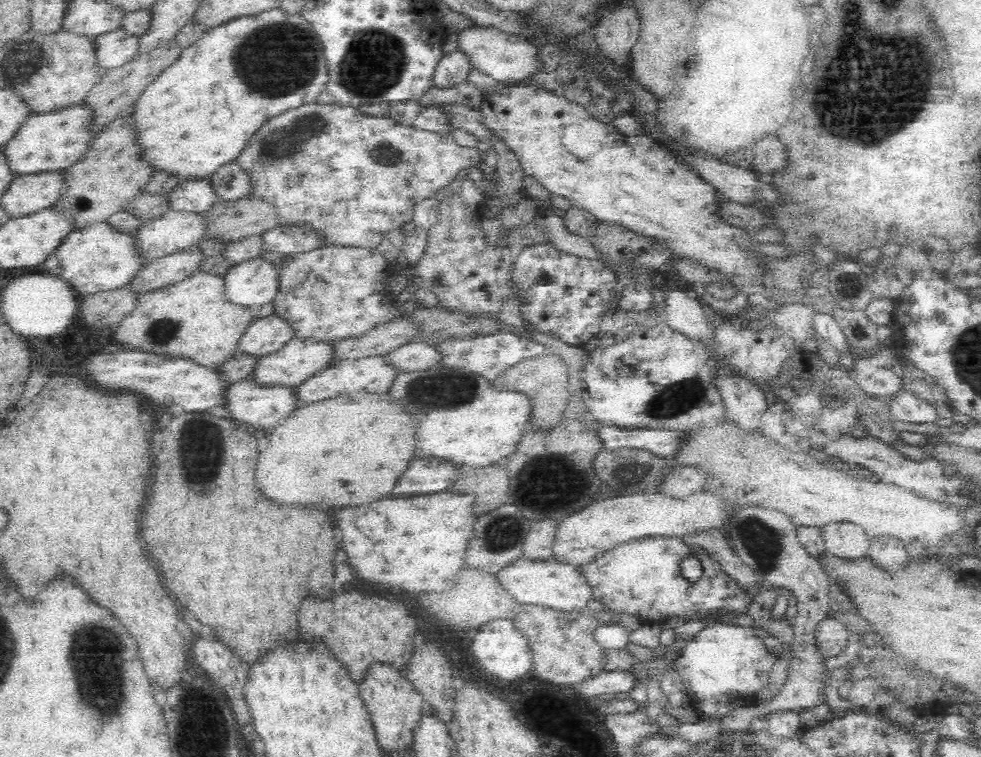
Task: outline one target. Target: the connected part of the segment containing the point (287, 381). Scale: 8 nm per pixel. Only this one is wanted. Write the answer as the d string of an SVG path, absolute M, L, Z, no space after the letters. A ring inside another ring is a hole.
M312 338L290 339L284 348L276 350L263 356L257 364L256 371L253 372L254 380L260 380L261 384L282 384L282 385L299 385L308 380L316 373L332 366L335 358L334 340L314 340Z

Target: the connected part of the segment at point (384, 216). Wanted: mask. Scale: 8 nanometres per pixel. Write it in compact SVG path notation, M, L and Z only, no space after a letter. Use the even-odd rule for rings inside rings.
M312 103L284 112L282 115L276 116L274 120L266 122L256 132L256 136L250 138L250 144L246 144L246 152L242 152L235 161L251 176L253 190L250 194L265 198L265 200L269 200L276 206L280 225L312 226L331 245L376 249L376 246L382 242L382 238L384 238L386 232L396 230L402 224L412 222L414 206L422 198L430 198L436 196L441 191L448 191L451 181L456 179L457 174L462 170L467 170L469 167L489 169L489 163L484 160L486 160L484 155L476 147L461 147L454 141L454 137L450 133L442 135L414 127L406 127L389 116L373 117L372 115L362 114L360 110L352 106L342 106L335 103L324 105Z

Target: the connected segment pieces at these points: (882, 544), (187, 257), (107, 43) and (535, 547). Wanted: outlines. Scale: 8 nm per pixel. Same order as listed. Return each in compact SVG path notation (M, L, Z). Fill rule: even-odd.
M894 536L870 539L870 548L867 555L878 568L888 573L905 569L908 561L910 561L910 556L906 553L905 543L894 538Z
M200 244L162 258L154 258L138 270L130 285L138 295L143 295L152 289L174 284L198 270L198 265L204 258L206 256L203 255Z
M115 29L94 38L98 64L104 69L113 69L134 60L141 47L140 37L125 29Z
M550 519L533 523L523 544L522 556L541 561L553 554L553 544L559 523Z

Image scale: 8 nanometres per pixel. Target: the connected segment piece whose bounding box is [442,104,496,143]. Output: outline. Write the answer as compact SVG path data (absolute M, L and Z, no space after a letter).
M460 104L442 105L442 109L450 113L453 128L467 130L480 142L491 143L496 138L494 131L484 124L484 115L480 110L468 109Z

